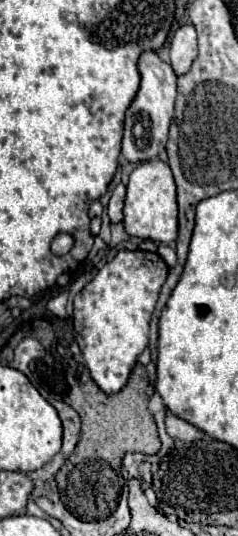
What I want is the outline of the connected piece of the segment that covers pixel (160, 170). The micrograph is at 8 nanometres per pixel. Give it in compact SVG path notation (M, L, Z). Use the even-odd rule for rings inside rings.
M161 159L141 163L129 177L125 199L125 231L139 239L151 239L155 243L171 243L177 237L177 191L169 165Z

